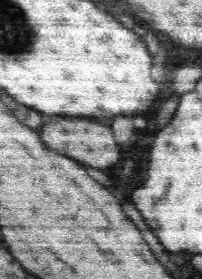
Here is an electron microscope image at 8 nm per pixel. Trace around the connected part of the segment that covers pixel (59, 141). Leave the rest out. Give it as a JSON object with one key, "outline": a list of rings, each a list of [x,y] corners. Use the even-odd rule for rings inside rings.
{"outline":[[[62,119],[58,123],[46,123],[42,127],[42,141],[52,147],[56,153],[72,157],[74,161],[80,161],[84,165],[104,169],[116,163],[122,155],[122,149],[114,143],[112,131],[104,127],[98,121],[88,121],[88,119]]]}

